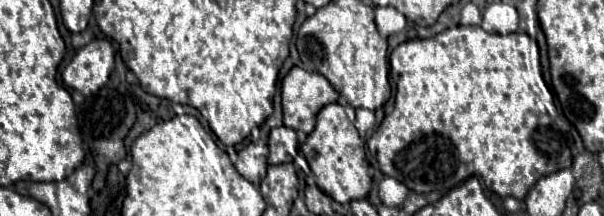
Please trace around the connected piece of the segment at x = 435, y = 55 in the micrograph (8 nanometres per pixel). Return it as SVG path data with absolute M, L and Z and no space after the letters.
M463 25L429 39L401 43L389 56L395 109L385 115L377 129L381 171L415 193L449 191L463 179L477 177L503 199L525 199L537 179L571 167L569 125L553 103L554 94L544 80L539 54L538 45L527 33L497 35Z

